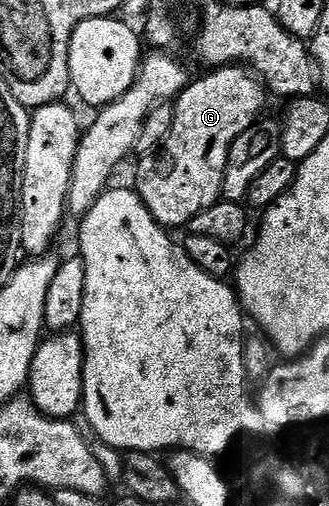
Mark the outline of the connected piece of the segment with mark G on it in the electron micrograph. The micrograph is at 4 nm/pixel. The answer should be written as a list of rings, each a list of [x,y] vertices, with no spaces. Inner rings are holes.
[[[244,65],[213,68],[202,74],[205,74],[202,78],[194,77],[185,91],[175,99],[174,124],[159,149],[138,161],[135,183],[137,195],[143,204],[147,204],[151,216],[155,216],[158,224],[166,228],[188,227],[191,219],[199,216],[203,208],[211,208],[211,204],[222,201],[223,176],[231,146],[239,136],[243,136],[243,132],[247,132],[247,128],[259,121],[267,99],[264,85]]]

